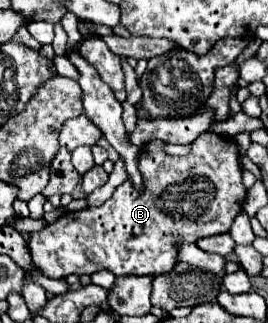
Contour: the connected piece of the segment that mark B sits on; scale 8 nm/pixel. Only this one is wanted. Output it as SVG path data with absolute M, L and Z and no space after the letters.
M202 133L192 141L192 149L184 157L166 153L164 141L150 141L142 147L138 169L144 189L138 193L134 183L126 179L114 195L100 207L86 207L76 213L64 213L58 221L46 225L38 233L28 233L26 243L32 253L32 261L44 271L46 277L64 279L68 275L92 275L100 269L112 271L116 277L128 275L164 275L170 273L178 261L182 243L196 243L198 239L226 233L234 217L242 211L246 199L246 187L242 183L240 149L232 137L218 133Z

